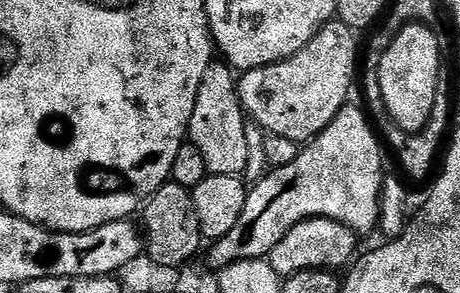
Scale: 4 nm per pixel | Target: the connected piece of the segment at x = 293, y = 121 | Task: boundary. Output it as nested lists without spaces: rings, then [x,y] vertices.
[[[332,22],[324,26],[304,48],[288,60],[278,60],[276,64],[248,68],[238,77],[239,100],[244,113],[256,120],[264,132],[281,138],[289,138],[294,144],[306,145],[337,118],[337,114],[348,103],[351,83],[357,80],[357,65],[361,60],[361,44],[355,41],[356,29],[342,22]]]

